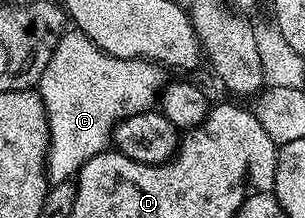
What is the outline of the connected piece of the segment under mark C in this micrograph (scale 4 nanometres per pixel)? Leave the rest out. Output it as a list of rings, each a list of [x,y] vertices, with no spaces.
[[[76,30],[65,31],[51,54],[47,70],[43,70],[39,85],[41,100],[49,116],[49,156],[45,160],[45,171],[49,174],[50,185],[73,180],[88,160],[106,151],[110,147],[113,127],[118,120],[131,114],[150,111],[158,103],[161,90],[167,83],[167,76],[164,74],[166,75],[162,65],[154,64],[152,60],[115,58],[99,50],[99,46],[95,46],[95,42],[91,42],[91,38],[83,33]]]

